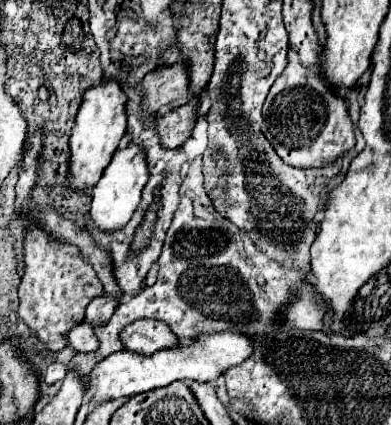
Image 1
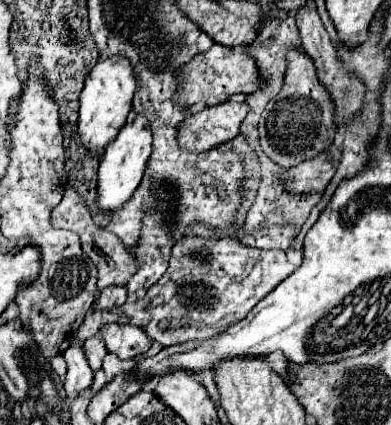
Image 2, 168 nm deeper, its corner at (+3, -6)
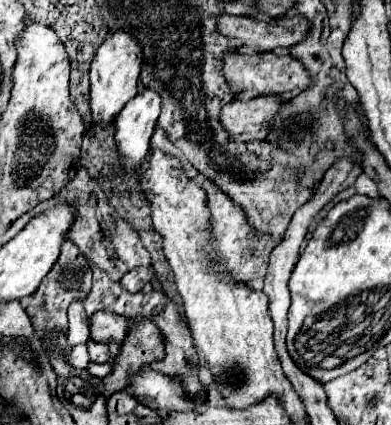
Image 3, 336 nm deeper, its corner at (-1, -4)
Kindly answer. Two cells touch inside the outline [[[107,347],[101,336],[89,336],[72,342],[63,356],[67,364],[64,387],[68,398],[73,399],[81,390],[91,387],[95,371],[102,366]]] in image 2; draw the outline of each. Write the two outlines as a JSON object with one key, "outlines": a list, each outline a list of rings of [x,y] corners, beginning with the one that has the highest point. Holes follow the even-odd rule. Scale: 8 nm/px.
{"outlines":[[[[89,336],[83,340],[83,350],[88,358],[90,368],[98,371],[102,366],[104,356],[107,354],[107,347],[101,336]]],[[[83,340],[72,342],[63,356],[67,364],[67,375],[63,384],[68,398],[73,399],[81,390],[91,387],[95,371],[90,368],[84,353]]]]}

